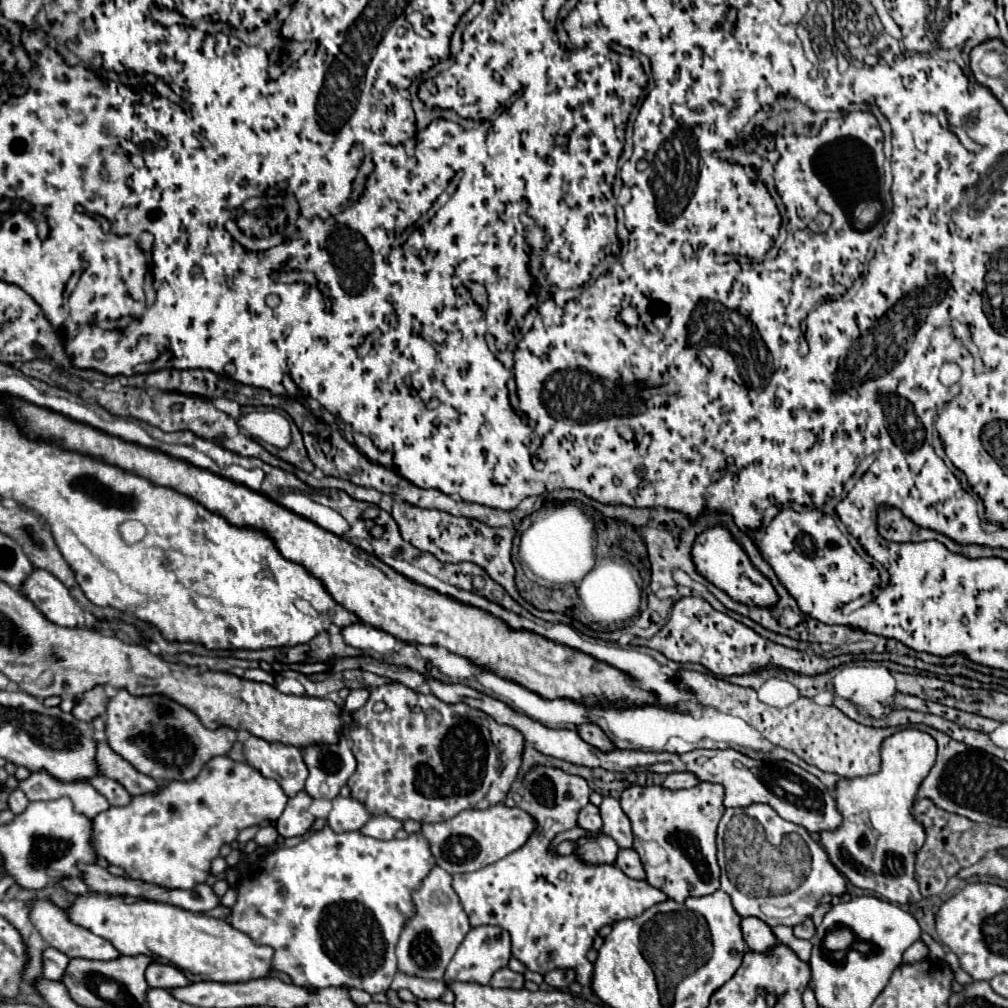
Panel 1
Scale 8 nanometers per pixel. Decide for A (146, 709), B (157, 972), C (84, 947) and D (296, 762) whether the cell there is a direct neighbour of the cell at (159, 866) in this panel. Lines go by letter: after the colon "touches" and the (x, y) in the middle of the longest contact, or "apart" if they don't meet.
A: touches (197, 774)
B: apart
C: apart
D: touches (267, 777)

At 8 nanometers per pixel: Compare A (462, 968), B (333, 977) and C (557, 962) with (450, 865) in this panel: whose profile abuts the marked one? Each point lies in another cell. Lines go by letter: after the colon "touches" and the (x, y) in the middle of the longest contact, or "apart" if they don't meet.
A: apart
B: touches (428, 847)
C: touches (514, 849)

